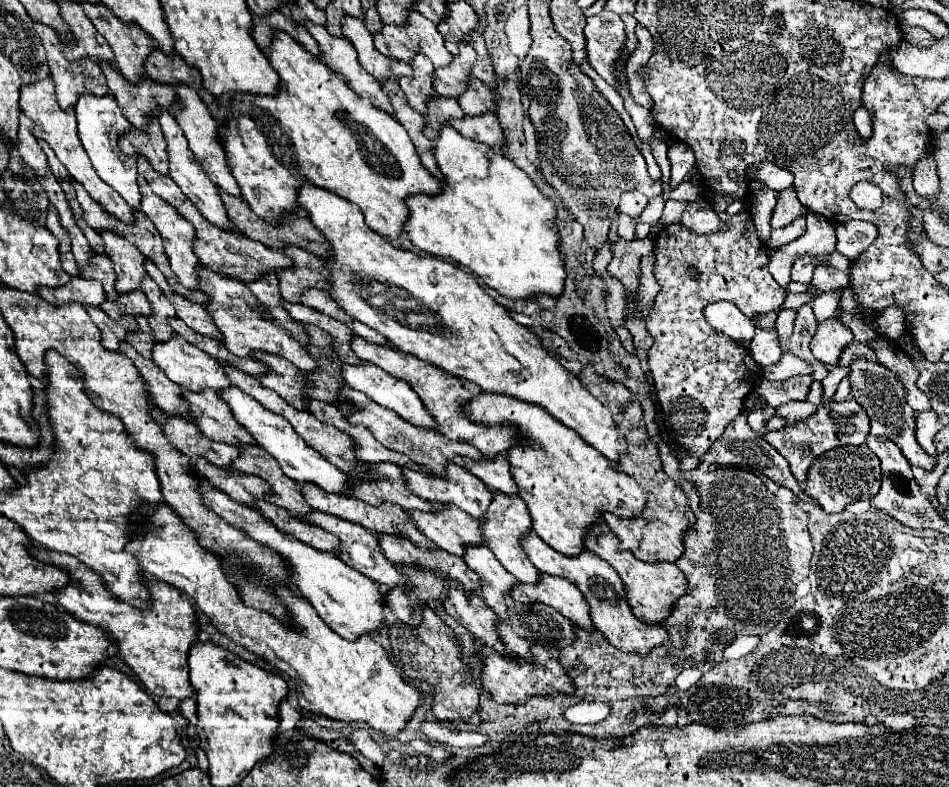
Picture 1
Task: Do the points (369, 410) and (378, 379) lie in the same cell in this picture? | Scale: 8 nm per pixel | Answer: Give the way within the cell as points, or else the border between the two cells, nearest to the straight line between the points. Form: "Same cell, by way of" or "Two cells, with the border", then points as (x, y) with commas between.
Two cells, with the border (344, 384), (367, 393), (379, 405), (395, 411), (397, 415), (400, 415), (403, 419), (417, 427), (436, 429)

